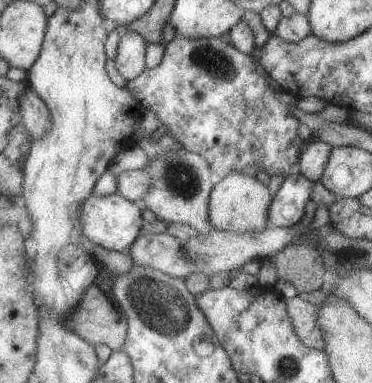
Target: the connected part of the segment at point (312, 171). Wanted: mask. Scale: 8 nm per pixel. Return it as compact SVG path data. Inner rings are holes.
M307 140L303 143L301 156L299 156L300 174L309 180L319 181L329 162L332 147L325 141Z

